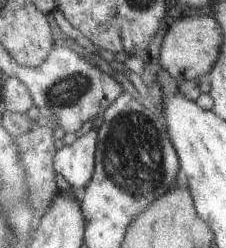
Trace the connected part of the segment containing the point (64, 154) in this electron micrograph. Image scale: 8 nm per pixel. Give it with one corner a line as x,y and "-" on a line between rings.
94,129
57,152
55,165
72,188
83,192
91,184
97,169
99,149
99,129

